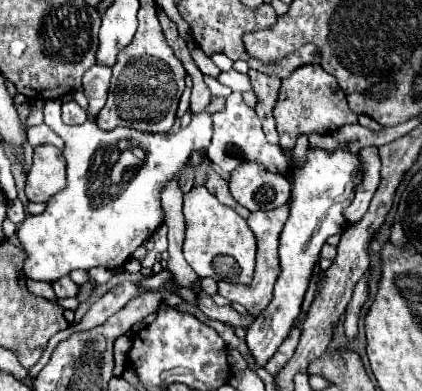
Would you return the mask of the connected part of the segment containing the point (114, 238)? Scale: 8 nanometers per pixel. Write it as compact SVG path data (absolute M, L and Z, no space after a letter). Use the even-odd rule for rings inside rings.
M50 99L44 103L44 123L64 141L64 157L68 163L66 187L56 193L42 215L30 215L18 227L18 241L26 253L24 273L36 281L56 281L74 269L106 267L118 269L124 265L132 253L152 237L152 233L162 225L164 213L160 209L160 189L172 177L176 177L186 165L194 149L206 149L212 137L212 113L222 109L224 99L212 99L210 107L196 113L186 129L178 133L142 133L136 129L116 127L112 131L100 129L94 121L82 125L66 125L60 117L60 99Z

